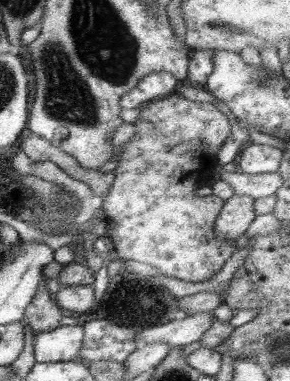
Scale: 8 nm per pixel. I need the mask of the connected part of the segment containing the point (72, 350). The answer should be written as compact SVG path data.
M64 325L52 331L34 333L34 357L38 363L79 360L83 347L83 326Z

